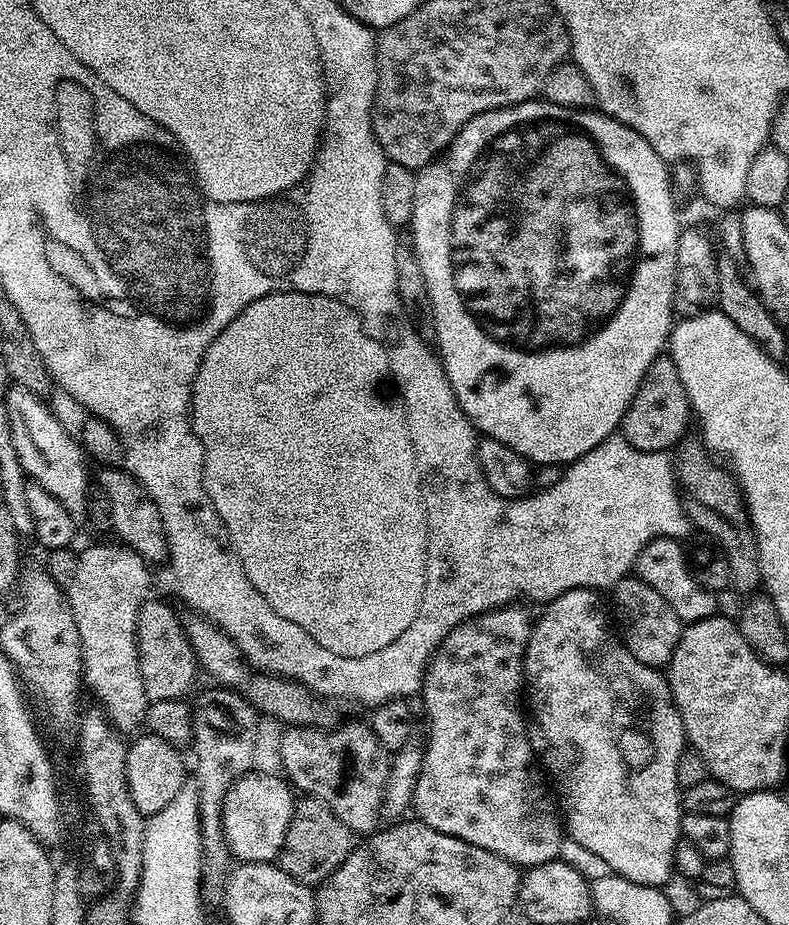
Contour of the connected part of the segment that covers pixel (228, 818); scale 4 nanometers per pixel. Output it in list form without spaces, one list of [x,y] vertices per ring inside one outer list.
[[[253,770],[238,778],[230,786],[226,794],[226,802],[222,806],[222,826],[224,837],[228,843],[228,850],[237,861],[249,864],[250,862],[273,863],[284,848],[286,830],[290,826],[290,818],[296,809],[297,797],[294,789],[283,775],[271,776],[268,772]]]

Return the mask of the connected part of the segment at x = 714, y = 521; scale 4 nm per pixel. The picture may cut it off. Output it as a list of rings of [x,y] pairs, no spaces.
[[[685,439],[674,452],[676,483],[689,521],[695,527],[697,524],[706,535],[713,536],[724,551],[721,552],[722,559],[726,562],[726,566],[730,566],[728,588],[736,591],[740,598],[747,598],[762,584],[756,536],[752,533],[748,509],[744,507],[744,498],[740,495],[735,480],[721,465],[720,469],[715,463],[719,464],[699,439]]]

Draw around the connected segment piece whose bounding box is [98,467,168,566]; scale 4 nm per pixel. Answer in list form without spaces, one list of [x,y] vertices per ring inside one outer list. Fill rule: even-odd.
[[[101,467],[99,472],[98,488],[106,494],[110,502],[111,531],[116,532],[115,539],[125,548],[137,552],[149,565],[157,566],[156,564],[160,563],[163,565],[168,559],[168,539],[162,526],[160,507],[148,497],[148,491],[123,467]]]

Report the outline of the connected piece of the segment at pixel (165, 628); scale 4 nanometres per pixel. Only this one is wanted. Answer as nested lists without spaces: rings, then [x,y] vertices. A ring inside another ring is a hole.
[[[155,598],[144,601],[138,614],[136,645],[138,666],[142,670],[142,686],[146,686],[149,701],[187,697],[188,687],[195,682],[198,673],[196,654],[184,632],[182,619],[166,601]]]

